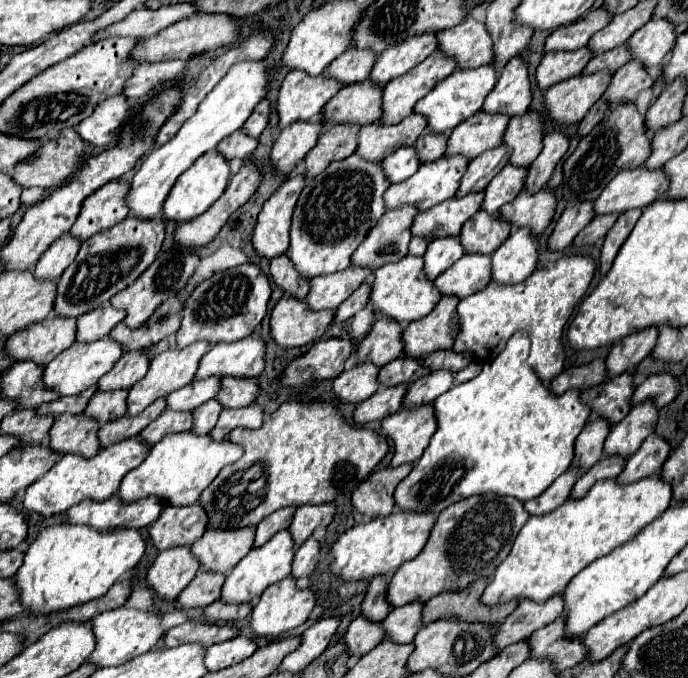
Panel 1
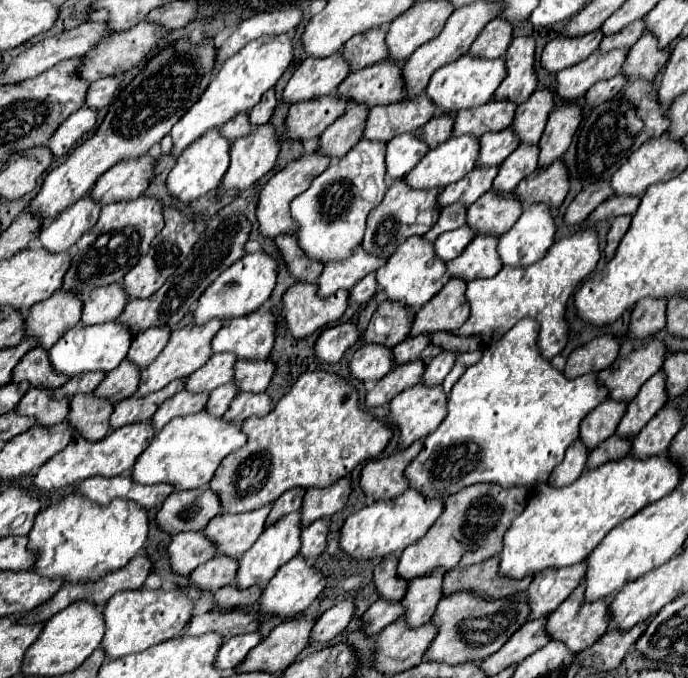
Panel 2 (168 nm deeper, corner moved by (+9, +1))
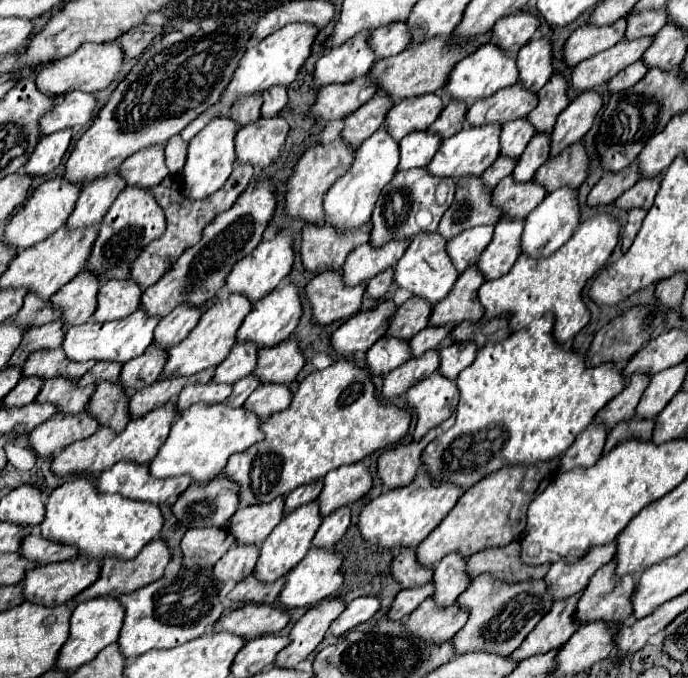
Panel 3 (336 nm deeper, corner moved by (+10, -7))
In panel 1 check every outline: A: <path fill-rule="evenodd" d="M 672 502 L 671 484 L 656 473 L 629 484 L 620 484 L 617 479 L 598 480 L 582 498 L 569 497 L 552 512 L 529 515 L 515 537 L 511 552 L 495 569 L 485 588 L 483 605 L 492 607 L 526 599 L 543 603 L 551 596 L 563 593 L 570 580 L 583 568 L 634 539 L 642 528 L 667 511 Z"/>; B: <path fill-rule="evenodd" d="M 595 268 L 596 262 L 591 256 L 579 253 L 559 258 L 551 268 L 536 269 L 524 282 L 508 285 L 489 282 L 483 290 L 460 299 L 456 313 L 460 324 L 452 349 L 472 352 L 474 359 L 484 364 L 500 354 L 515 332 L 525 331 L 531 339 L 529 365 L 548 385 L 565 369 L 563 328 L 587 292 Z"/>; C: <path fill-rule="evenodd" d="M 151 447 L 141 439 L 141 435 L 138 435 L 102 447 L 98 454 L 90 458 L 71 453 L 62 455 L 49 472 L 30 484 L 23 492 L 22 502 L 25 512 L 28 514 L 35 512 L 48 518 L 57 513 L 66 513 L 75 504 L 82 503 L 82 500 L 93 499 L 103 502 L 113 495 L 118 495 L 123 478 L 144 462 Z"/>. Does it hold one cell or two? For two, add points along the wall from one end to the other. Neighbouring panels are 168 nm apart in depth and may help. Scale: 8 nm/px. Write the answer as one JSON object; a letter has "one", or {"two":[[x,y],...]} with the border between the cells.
{"A":"one","B":"one","C":"one"}

